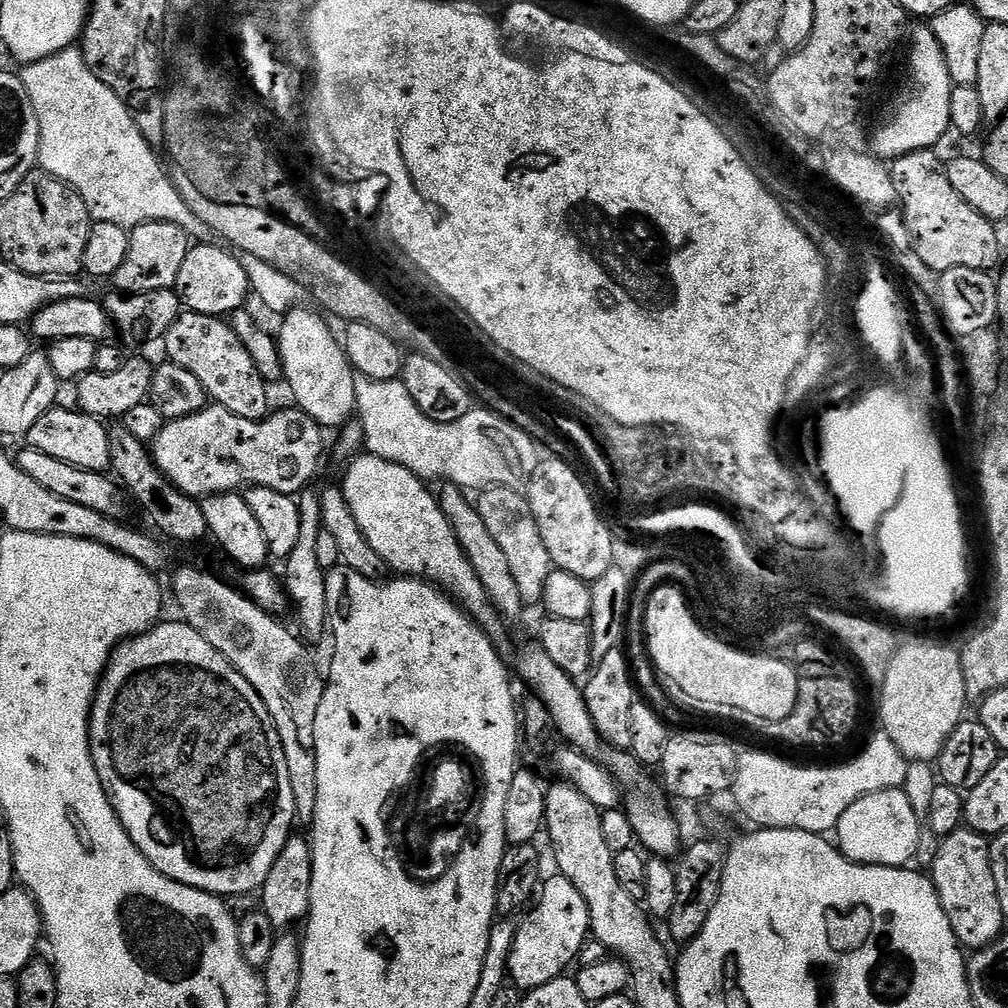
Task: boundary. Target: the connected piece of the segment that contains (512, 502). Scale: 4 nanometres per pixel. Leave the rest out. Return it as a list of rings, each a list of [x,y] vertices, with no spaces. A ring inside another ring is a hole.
[[[485,488],[479,493],[480,500],[475,501],[482,522],[490,530],[494,542],[506,554],[514,582],[518,582],[518,591],[522,594],[525,605],[539,605],[544,599],[546,578],[554,570],[546,544],[542,542],[542,534],[538,534],[538,522],[534,522],[534,514],[530,510],[530,502],[523,491],[515,488]]]

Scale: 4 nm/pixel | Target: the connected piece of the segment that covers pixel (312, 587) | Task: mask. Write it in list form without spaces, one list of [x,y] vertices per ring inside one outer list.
[[[305,490],[299,493],[298,503],[302,530],[298,533],[298,543],[288,559],[283,561],[284,576],[282,587],[290,604],[296,607],[296,620],[300,623],[298,632],[305,641],[313,642],[320,635],[325,635],[328,628],[328,581],[326,569],[318,563],[318,534],[322,531],[322,508],[320,506],[320,492]]]

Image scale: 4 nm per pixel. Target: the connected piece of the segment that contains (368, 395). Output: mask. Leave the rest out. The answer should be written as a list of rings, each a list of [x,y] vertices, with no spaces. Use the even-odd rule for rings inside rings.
[[[357,379],[354,386],[356,395],[355,415],[364,427],[364,447],[371,455],[380,456],[384,460],[393,460],[417,474],[425,474],[432,468],[432,431],[434,425],[418,406],[414,406],[414,398],[406,391],[403,382],[377,382]],[[416,448],[416,456],[403,456],[400,452],[412,452]]]

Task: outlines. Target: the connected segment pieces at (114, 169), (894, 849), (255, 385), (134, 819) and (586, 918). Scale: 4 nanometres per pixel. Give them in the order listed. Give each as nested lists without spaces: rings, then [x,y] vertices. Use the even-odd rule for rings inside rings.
[[[73,46],[54,54],[50,58],[25,65],[19,73],[20,81],[26,87],[27,98],[39,122],[39,167],[73,188],[86,202],[93,221],[112,222],[129,230],[146,222],[170,222],[178,226],[195,243],[211,244],[214,237],[190,210],[180,196],[173,177],[164,173],[160,160],[155,156],[153,145],[146,142],[132,117],[133,109],[127,108],[126,100],[114,90],[100,82],[87,68],[79,47]]]
[[[903,787],[884,789],[866,794],[849,806],[836,824],[834,840],[846,859],[856,864],[903,868],[916,860],[921,827],[921,817],[914,814],[914,806],[910,806]]]
[[[181,311],[165,333],[162,345],[168,351],[167,359],[171,363],[182,366],[182,370],[190,370],[190,374],[202,382],[213,405],[230,410],[230,414],[238,414],[238,418],[262,420],[269,415],[269,385],[260,376],[254,358],[247,352],[227,319]]]
[[[183,622],[164,623],[157,623],[156,627],[141,636],[125,640],[109,656],[108,665],[100,675],[100,685],[96,687],[96,697],[92,699],[92,712],[88,716],[88,746],[92,751],[92,762],[126,834],[130,834],[134,846],[142,850],[145,858],[159,872],[171,880],[221,898],[244,896],[247,892],[259,893],[278,854],[282,854],[282,846],[286,846],[288,837],[293,835],[292,826],[297,823],[283,744],[262,698],[255,693],[250,682],[246,682],[246,678],[242,678],[242,674],[238,674],[238,670],[234,670],[234,666],[230,666],[230,662],[226,662],[226,658],[222,658],[222,654],[218,654],[218,650],[214,650],[214,646],[202,638],[202,634],[198,634],[198,630]]]
[[[553,874],[549,880],[547,877],[543,881],[524,918],[524,921],[519,921],[514,946],[510,950],[508,975],[515,987],[531,990],[546,986],[546,982],[565,975],[568,967],[577,963],[584,941],[589,939],[592,923],[582,894],[578,894],[572,883],[559,874]]]

